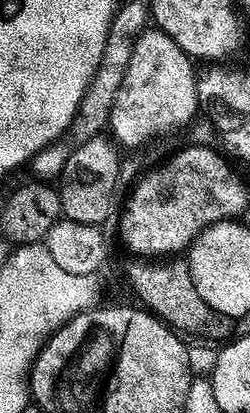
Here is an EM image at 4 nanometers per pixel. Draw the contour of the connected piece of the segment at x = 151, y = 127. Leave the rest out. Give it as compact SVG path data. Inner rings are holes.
M147 29L137 39L131 53L131 61L127 65L127 73L119 85L119 93L115 93L115 101L111 109L108 130L113 131L112 138L122 148L141 147L152 139L161 139L164 135L173 135L181 131L196 115L199 115L197 106L198 72L193 72L194 60L167 33L160 29Z

